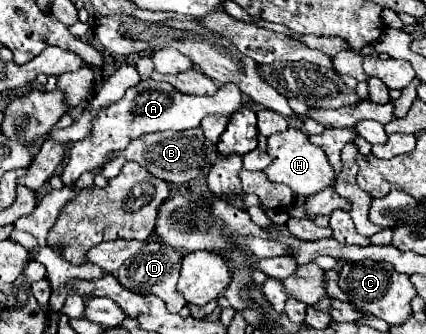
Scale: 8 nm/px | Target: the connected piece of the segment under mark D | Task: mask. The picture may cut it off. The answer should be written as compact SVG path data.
M151 240L141 248L141 252L137 256L133 256L129 262L125 262L119 268L117 278L119 278L121 286L127 288L127 290L133 290L137 294L155 294L155 296L159 296L161 300L165 300L169 312L177 314L187 304L181 298L181 294L175 294L175 282L177 282L175 272L179 272L179 268L181 268L181 258L183 258L183 254L177 252L175 248L171 248L167 244L161 244L157 240Z

